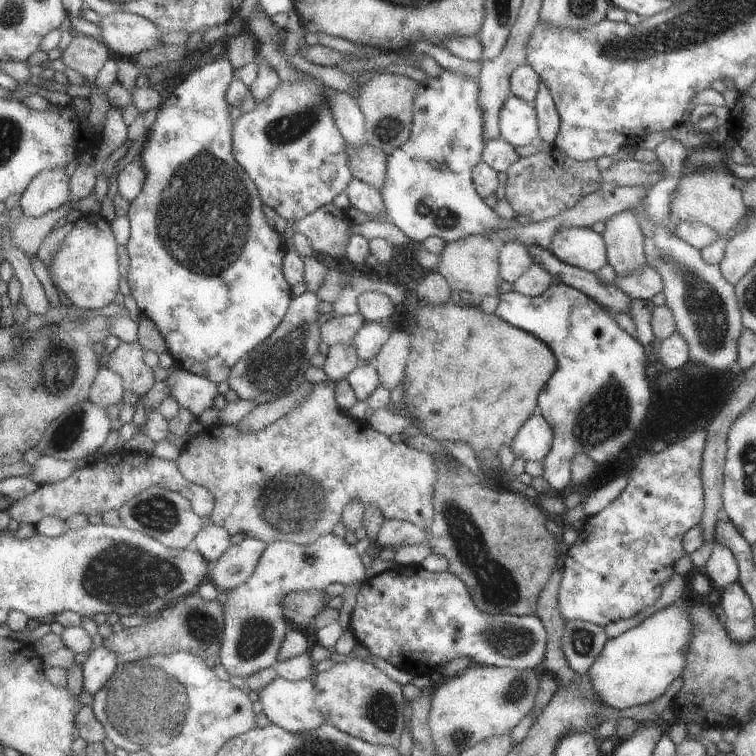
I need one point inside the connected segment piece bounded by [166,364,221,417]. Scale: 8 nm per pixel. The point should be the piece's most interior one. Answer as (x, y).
(197, 393)

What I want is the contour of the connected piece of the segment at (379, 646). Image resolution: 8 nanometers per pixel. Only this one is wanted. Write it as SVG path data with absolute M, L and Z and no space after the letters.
M396 564L393 568L366 578L360 584L349 628L357 642L369 652L384 658L392 666L411 672L414 676L424 674L430 677L439 671L444 662L449 663L463 656L481 665L535 669L542 662L547 649L544 623L535 614L482 612L461 578L448 571L429 571L419 564L406 566Z

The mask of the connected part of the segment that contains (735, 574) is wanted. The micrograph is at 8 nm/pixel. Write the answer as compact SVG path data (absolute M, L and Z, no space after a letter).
M716 538L712 541L712 548L704 570L716 592L733 582L739 582L739 566L732 551Z

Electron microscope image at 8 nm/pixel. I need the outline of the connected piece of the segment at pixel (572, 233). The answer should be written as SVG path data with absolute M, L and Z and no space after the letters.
M560 227L551 236L549 250L563 263L593 273L607 263L603 236L590 227Z

